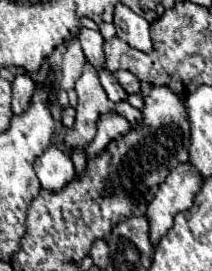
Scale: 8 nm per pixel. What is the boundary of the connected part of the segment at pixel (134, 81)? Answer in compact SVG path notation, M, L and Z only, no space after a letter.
M117 71L115 77L119 79L119 83L123 85L123 89L127 93L139 93L141 91L141 83L139 83L139 79L133 73L129 73L129 71Z

